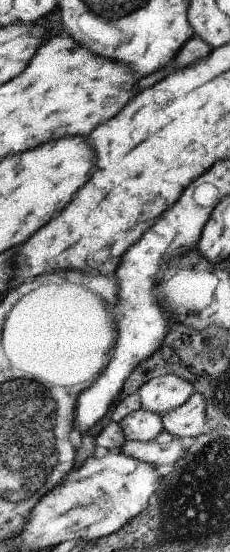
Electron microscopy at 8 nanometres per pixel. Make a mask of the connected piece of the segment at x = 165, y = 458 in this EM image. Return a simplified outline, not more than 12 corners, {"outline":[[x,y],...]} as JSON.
{"outline":[[165,431],[147,443],[125,441],[117,453],[149,465],[173,465],[193,439]]}

